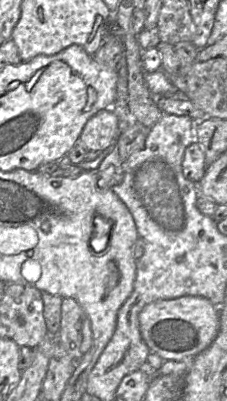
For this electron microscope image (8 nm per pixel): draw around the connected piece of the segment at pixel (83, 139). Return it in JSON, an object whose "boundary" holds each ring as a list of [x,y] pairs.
{"boundary":[[[103,109],[85,124],[79,142],[87,151],[102,152],[115,145],[119,137],[119,119],[112,109]]]}

